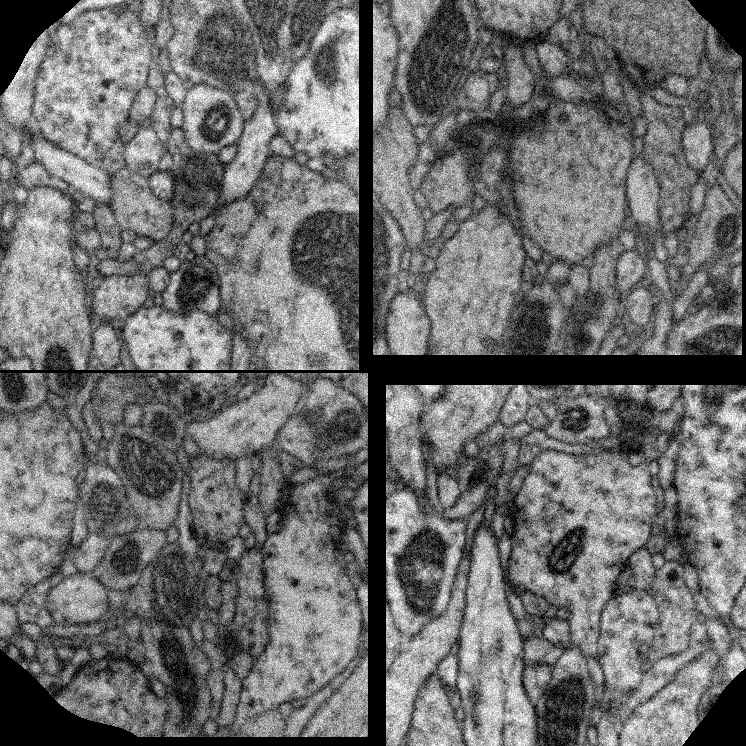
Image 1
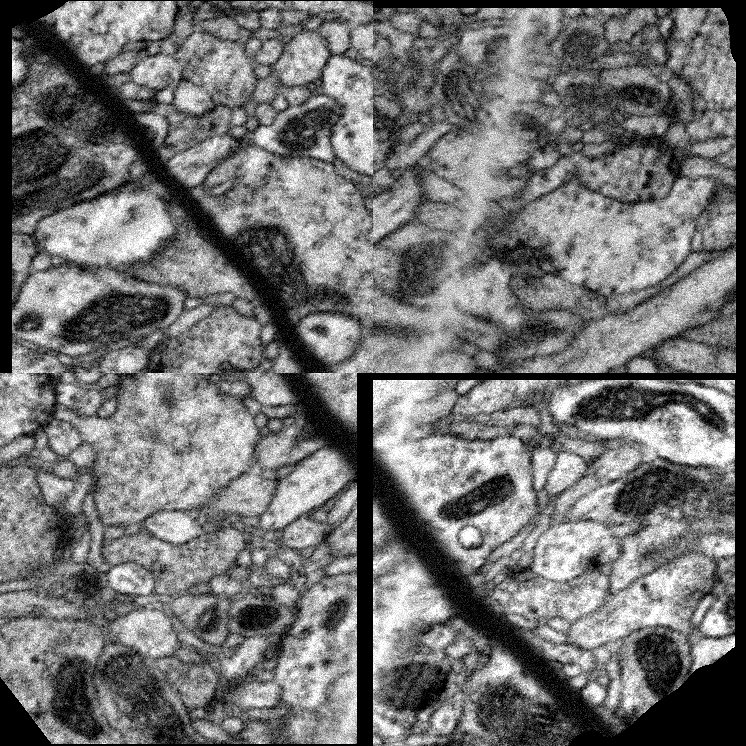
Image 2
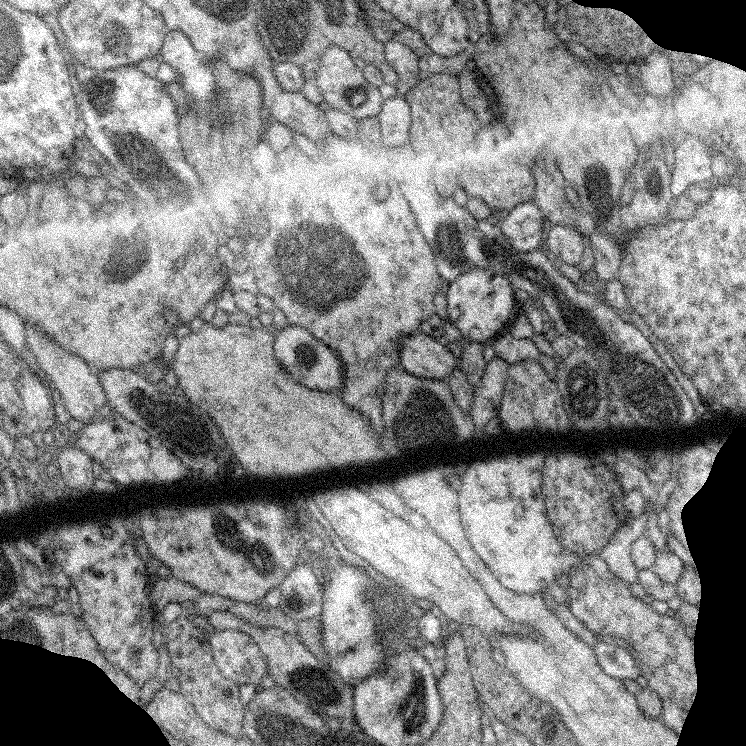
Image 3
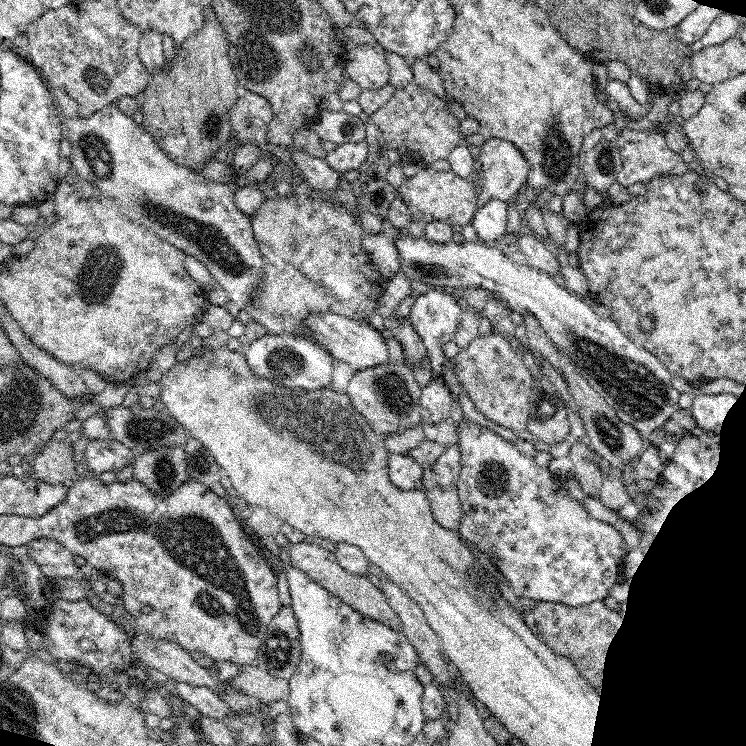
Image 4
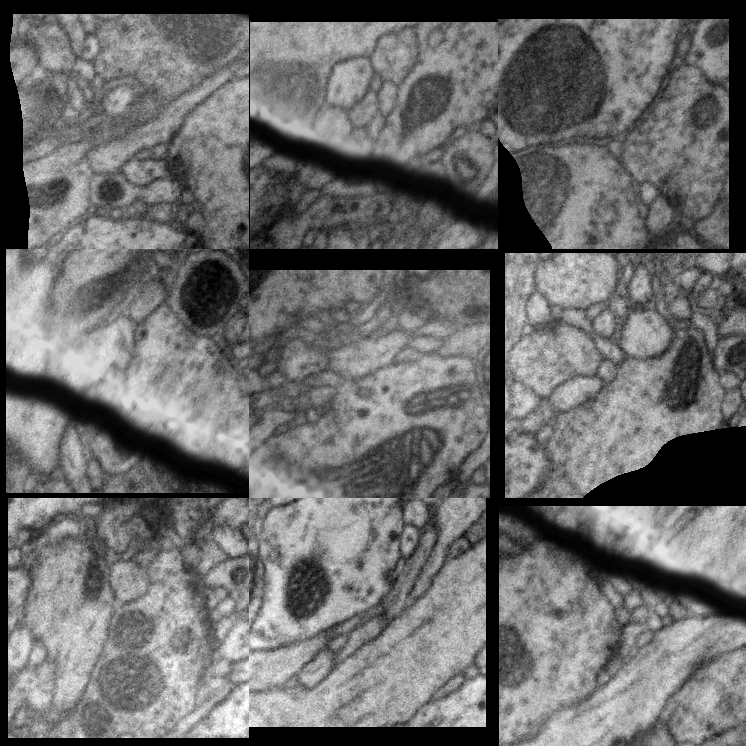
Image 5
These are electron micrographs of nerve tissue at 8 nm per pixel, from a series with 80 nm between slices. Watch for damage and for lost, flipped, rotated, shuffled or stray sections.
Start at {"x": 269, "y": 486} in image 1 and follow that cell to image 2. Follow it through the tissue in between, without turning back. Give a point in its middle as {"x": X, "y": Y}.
{"x": 437, "y": 216}

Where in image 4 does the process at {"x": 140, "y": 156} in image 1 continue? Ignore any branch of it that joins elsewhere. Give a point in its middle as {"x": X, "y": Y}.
{"x": 367, "y": 66}

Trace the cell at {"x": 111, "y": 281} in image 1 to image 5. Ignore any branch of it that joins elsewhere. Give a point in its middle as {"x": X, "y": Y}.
{"x": 575, "y": 279}

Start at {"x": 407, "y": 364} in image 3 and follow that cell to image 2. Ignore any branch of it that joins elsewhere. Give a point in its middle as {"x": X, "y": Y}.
{"x": 378, "y": 216}

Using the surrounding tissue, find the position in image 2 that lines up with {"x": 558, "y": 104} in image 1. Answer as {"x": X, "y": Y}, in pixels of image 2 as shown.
{"x": 107, "y": 438}

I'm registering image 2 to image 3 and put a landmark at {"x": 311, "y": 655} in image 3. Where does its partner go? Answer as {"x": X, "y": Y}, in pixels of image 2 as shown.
{"x": 608, "y": 487}

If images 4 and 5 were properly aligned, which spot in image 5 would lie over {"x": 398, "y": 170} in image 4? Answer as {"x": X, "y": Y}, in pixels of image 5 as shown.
{"x": 540, "y": 306}

